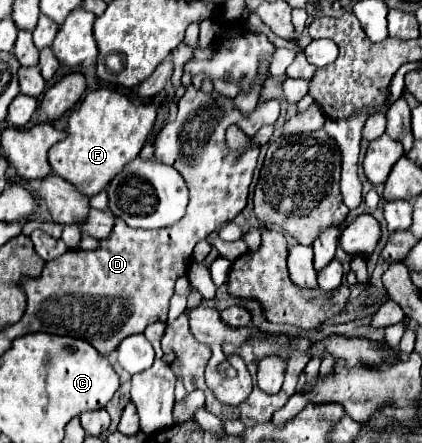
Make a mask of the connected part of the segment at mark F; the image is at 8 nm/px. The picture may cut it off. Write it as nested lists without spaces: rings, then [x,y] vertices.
[[[97,89],[85,95],[81,105],[69,115],[69,127],[67,137],[59,143],[55,143],[49,151],[49,163],[55,175],[69,181],[79,193],[93,197],[99,191],[105,189],[105,185],[123,169],[123,165],[131,159],[135,159],[147,139],[147,135],[153,129],[157,109],[155,105],[133,105],[123,93],[115,93],[109,89]]]

